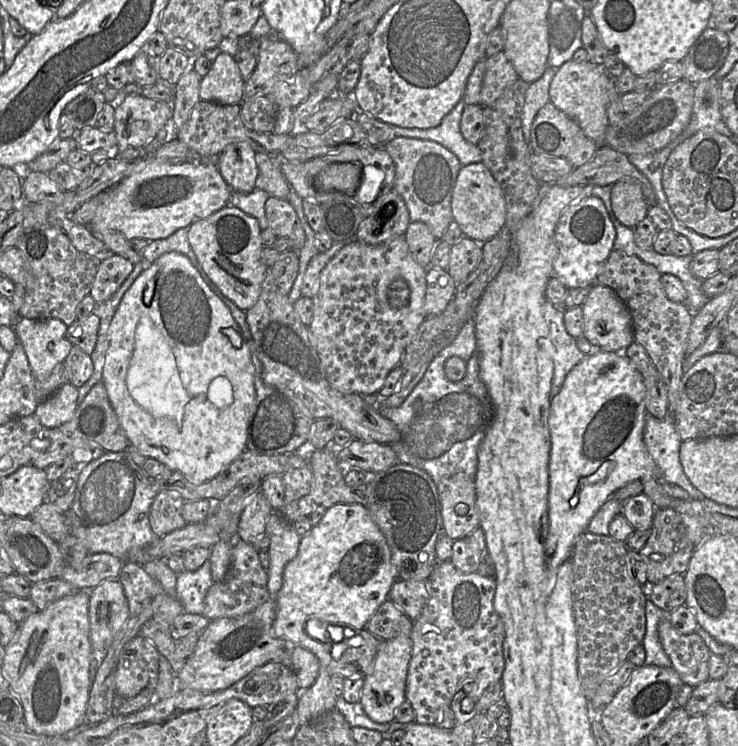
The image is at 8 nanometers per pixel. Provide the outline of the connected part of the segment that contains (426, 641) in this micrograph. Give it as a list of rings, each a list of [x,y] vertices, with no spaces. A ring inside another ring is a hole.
[[[447,560],[444,562],[439,562],[436,565],[435,569],[427,580],[427,585],[429,589],[429,599],[422,611],[421,616],[414,622],[411,633],[412,655],[408,667],[405,697],[406,700],[410,702],[414,710],[415,722],[451,730],[455,724],[454,713],[451,709],[451,701],[453,696],[458,691],[463,690],[472,698],[475,704],[477,704],[482,693],[490,684],[501,681],[505,666],[503,657],[503,641],[505,637],[505,630],[502,618],[494,609],[493,601],[496,589],[496,580],[494,577],[483,577],[477,572],[464,574],[459,571],[450,560]]]

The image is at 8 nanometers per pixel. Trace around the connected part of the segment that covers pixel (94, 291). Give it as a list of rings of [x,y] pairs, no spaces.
[[[118,254],[104,258],[100,262],[89,295],[96,303],[108,301],[128,278],[133,268],[133,263]]]

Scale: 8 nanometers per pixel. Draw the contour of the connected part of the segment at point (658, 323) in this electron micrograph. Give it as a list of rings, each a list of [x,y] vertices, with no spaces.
[[[613,250],[597,276],[596,283],[610,287],[629,309],[632,316],[634,341],[645,348],[661,375],[668,392],[668,414],[673,417],[679,397],[680,382],[684,374],[683,363],[694,316],[684,303],[669,300],[662,286],[661,277],[662,274],[655,266],[645,263],[636,256],[628,255],[624,251]]]

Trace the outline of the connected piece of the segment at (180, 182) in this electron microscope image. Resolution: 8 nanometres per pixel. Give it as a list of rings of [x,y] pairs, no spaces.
[[[148,157],[141,160],[136,161],[126,161],[126,162],[135,162],[134,170],[128,176],[124,177],[119,183],[112,186],[109,189],[101,192],[99,195],[99,205],[96,209],[94,218],[88,224],[92,233],[101,233],[101,232],[120,232],[128,241],[131,241],[135,238],[143,238],[147,240],[155,240],[155,239],[164,239],[169,237],[175,231],[181,228],[188,228],[193,222],[203,219],[211,215],[212,213],[220,210],[221,208],[231,205],[229,204],[231,194],[233,190],[231,187],[225,182],[222,175],[220,174],[217,166],[213,162],[206,163],[190,163],[185,162],[181,164],[173,164],[167,161],[159,161],[154,157]]]

